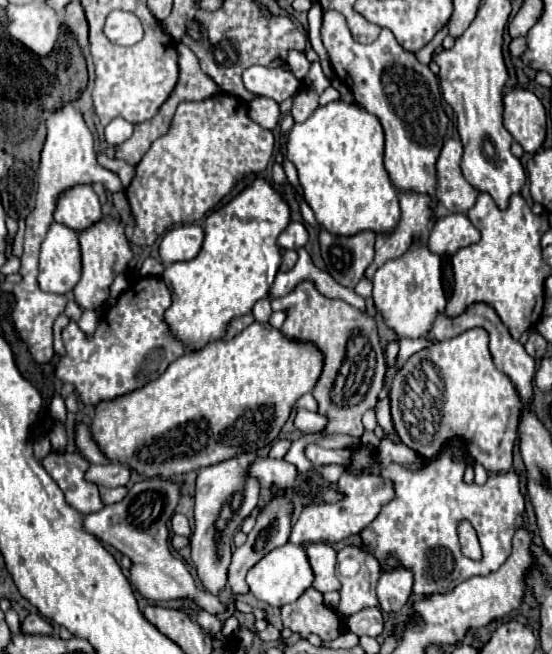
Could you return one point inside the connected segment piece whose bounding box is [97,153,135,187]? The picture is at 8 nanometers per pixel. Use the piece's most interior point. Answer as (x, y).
(125, 171)

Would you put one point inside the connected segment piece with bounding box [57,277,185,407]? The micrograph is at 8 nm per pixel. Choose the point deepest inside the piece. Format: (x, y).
(131, 346)

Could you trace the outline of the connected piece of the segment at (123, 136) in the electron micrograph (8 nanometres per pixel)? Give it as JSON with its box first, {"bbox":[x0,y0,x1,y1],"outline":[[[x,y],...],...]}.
{"bbox":[105,119,133,147],"outline":[[[113,119],[107,127],[105,127],[105,141],[113,147],[121,145],[123,141],[127,141],[133,135],[133,125],[125,119]]]}

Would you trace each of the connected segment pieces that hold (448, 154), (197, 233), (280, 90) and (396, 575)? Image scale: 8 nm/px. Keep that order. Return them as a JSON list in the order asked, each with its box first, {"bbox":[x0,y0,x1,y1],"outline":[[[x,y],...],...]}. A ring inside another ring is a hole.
[{"bbox":[437,139,479,213],"outline":[[[447,139],[437,157],[437,199],[449,213],[467,213],[479,195],[461,173],[461,155],[461,141]]]},{"bbox":[159,225,203,265],"outline":[[[179,225],[165,233],[159,255],[165,265],[193,259],[203,245],[203,229],[199,225]]]},{"bbox":[247,65,301,103],"outline":[[[253,65],[247,69],[247,89],[261,97],[271,97],[277,103],[293,97],[301,91],[301,83],[293,77],[289,67],[261,67]]]},{"bbox":[377,559,413,613],"outline":[[[391,559],[387,565],[391,569],[381,573],[379,583],[377,583],[377,597],[379,597],[381,611],[395,613],[411,597],[413,575],[409,575],[409,571],[405,571],[403,567],[399,567],[395,559]]]}]

